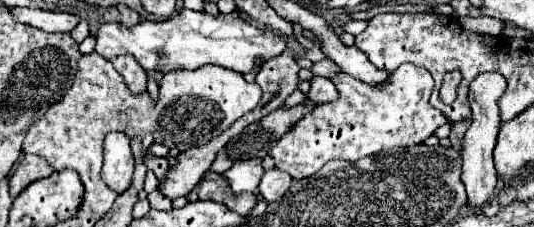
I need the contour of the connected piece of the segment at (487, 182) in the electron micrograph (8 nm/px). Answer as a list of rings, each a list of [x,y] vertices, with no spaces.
[[[482,73],[470,83],[470,107],[472,107],[472,125],[468,127],[464,135],[464,147],[462,147],[462,181],[466,185],[468,193],[468,207],[470,209],[482,209],[484,203],[488,203],[494,197],[494,189],[498,185],[496,169],[492,163],[492,151],[496,147],[496,137],[500,129],[500,111],[498,111],[498,99],[502,97],[502,91],[506,89],[506,79],[498,73]]]

